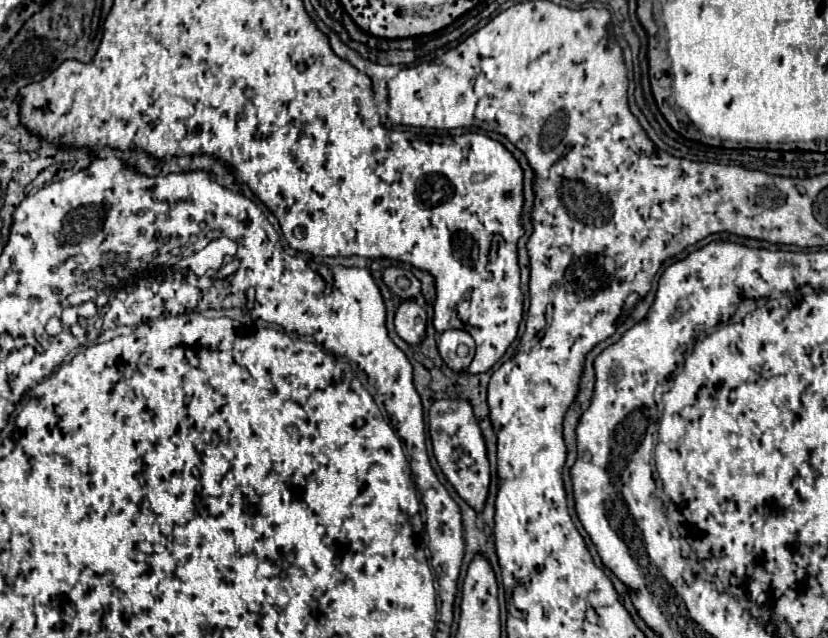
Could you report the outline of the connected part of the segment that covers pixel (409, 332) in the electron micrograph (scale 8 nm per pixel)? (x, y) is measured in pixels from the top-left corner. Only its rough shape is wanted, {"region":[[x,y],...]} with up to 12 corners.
{"region":[[415,300],[395,312],[395,330],[407,344],[425,336],[427,314]]}

